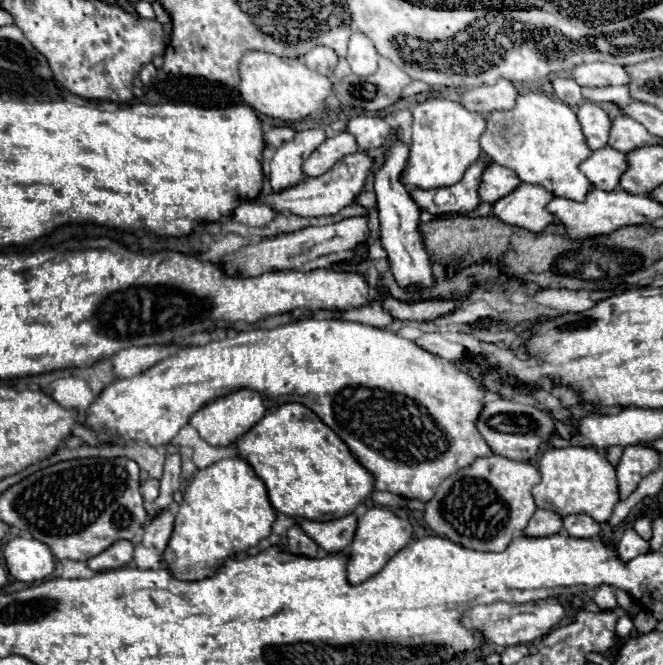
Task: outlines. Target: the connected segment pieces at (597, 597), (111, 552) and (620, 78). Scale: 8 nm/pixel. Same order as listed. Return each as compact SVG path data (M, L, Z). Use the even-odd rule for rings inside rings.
M604 585L604 587L600 587L596 593L594 593L594 601L596 601L596 605L600 607L600 609L612 609L612 607L616 607L616 597L614 597L614 589L612 587L608 587L608 585Z
M116 541L100 555L88 559L88 567L96 573L108 571L108 569L120 569L132 561L132 553L134 553L134 545L130 541Z
M612 63L578 65L572 69L572 79L580 87L610 87L610 85L626 85L630 81L624 69Z

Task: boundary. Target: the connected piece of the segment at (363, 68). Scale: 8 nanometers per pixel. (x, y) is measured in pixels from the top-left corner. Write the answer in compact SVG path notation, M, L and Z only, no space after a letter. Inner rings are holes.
M352 33L346 59L352 67L352 73L362 75L362 77L372 75L378 67L376 47L372 47L372 41L364 33Z

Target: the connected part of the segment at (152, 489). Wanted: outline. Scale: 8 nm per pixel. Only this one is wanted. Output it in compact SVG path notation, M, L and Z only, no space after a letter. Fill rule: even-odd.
M148 479L146 483L142 483L142 489L140 491L142 491L144 501L152 503L158 497L158 489L160 489L160 483L156 479Z

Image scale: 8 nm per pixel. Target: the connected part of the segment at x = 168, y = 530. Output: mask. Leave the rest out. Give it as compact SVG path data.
M170 511L160 513L156 519L152 519L148 525L144 525L144 537L142 537L142 545L154 549L158 555L164 553L168 539L172 535L172 527L174 527L174 515Z

